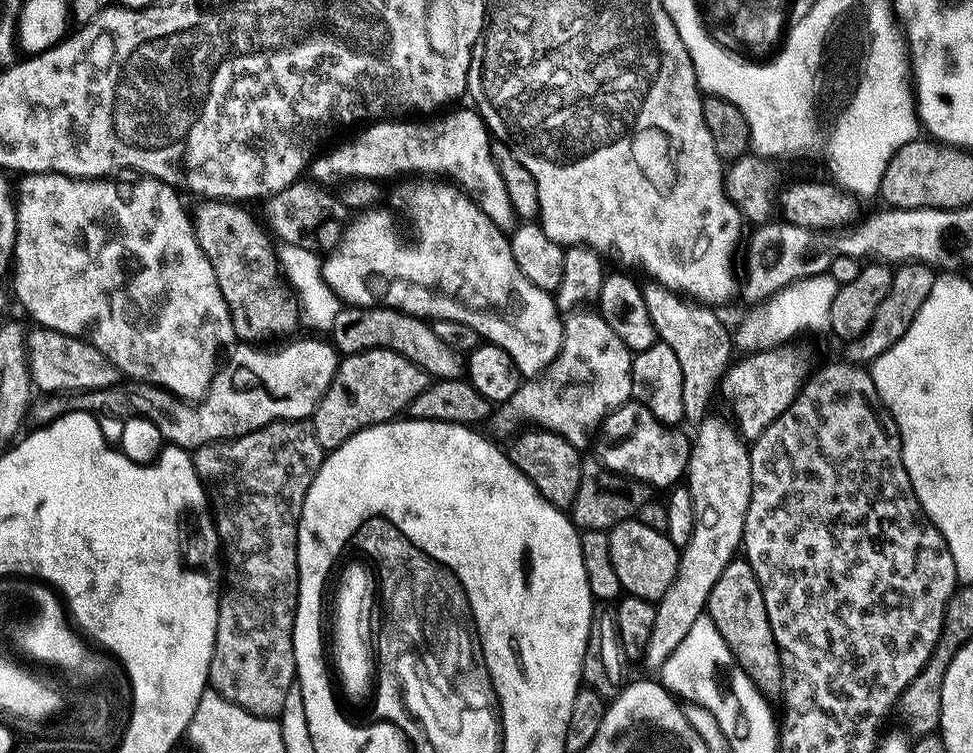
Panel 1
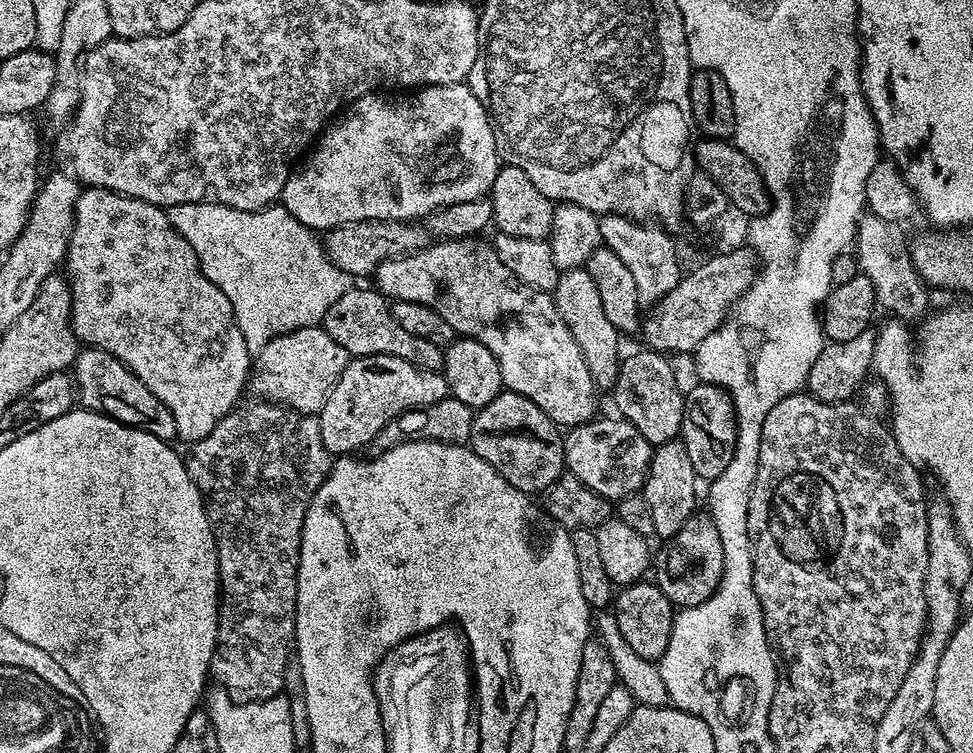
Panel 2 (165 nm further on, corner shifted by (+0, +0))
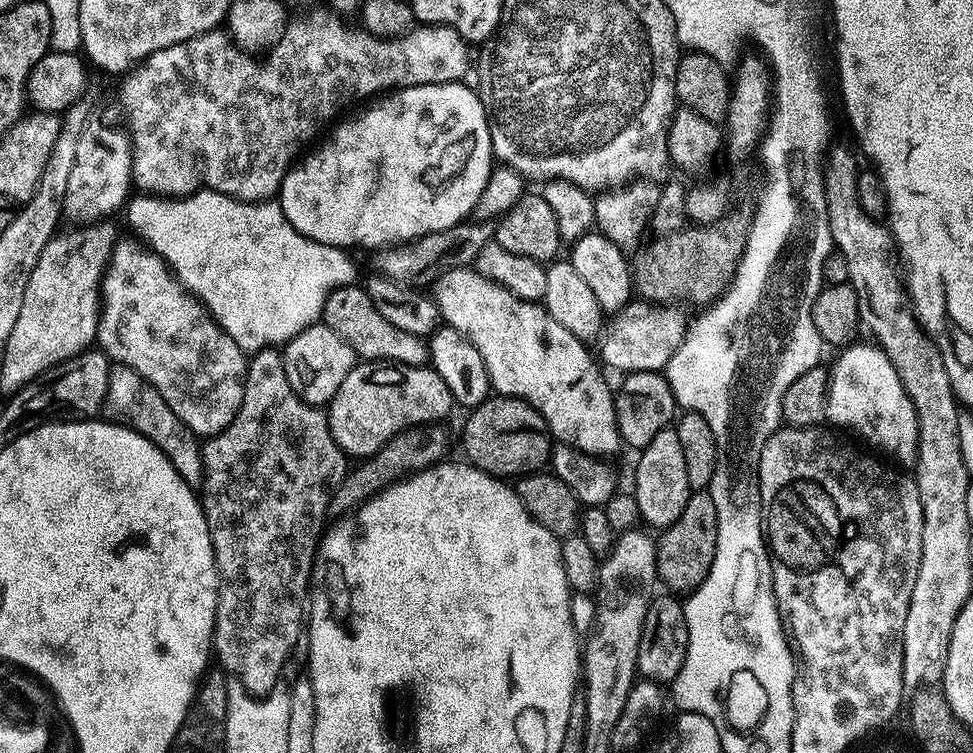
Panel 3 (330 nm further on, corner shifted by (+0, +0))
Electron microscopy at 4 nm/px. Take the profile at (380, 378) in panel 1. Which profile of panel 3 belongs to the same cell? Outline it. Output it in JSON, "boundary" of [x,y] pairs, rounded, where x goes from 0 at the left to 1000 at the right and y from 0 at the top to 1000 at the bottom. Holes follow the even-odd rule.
{"boundary":[[[370,481],[356,497],[347,523],[336,538],[337,564],[345,591],[359,607],[382,606],[397,587],[419,568],[444,566],[467,543],[458,507],[442,486],[421,486],[402,481]]]}

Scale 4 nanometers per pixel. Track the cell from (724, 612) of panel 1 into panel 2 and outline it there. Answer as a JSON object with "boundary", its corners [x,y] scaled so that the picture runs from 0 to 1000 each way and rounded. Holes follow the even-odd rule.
{"boundary":[[[712,681],[701,704],[678,726],[671,740],[670,765],[692,806],[717,805],[736,788],[745,757],[745,741],[737,700],[727,681]]]}

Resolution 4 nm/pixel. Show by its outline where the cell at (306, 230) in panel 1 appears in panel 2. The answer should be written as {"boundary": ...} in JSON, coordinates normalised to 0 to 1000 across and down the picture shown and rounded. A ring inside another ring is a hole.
{"boundary":[[[377,292],[376,295],[360,295],[346,303],[336,304],[331,323],[333,333],[337,336],[343,353],[347,353],[353,361],[357,361],[363,368],[381,368],[393,348],[409,345],[413,340],[423,339],[424,335],[433,335],[434,331],[445,323],[445,319],[444,309],[430,295]]]}

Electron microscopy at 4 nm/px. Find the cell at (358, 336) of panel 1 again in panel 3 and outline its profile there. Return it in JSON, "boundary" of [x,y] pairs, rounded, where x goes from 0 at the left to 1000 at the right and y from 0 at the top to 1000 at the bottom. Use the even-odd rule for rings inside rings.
{"boundary":[[[366,377],[345,382],[338,390],[331,428],[339,438],[343,438],[343,444],[350,446],[365,465],[371,479],[402,481],[421,486],[436,486],[441,482],[437,448],[417,444],[417,438],[397,428],[397,422],[388,417],[384,401],[380,401],[377,386]]]}

